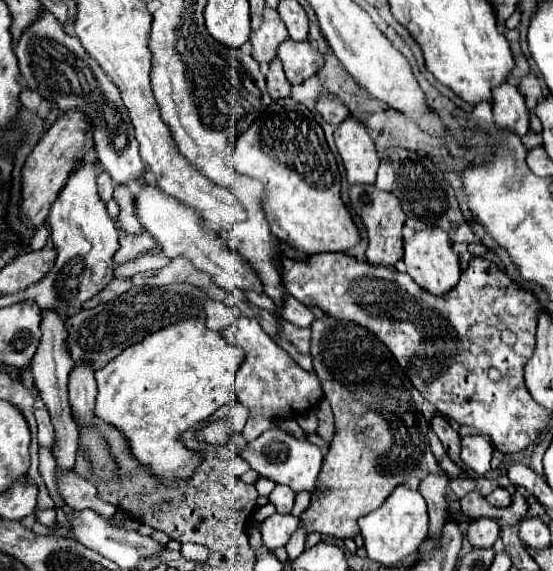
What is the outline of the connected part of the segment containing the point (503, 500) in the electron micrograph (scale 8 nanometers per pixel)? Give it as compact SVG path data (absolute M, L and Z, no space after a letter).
M496 488L490 496L486 496L486 500L488 500L492 506L504 508L504 506L508 506L508 504L510 504L512 496L510 496L510 492L508 492L506 488Z

